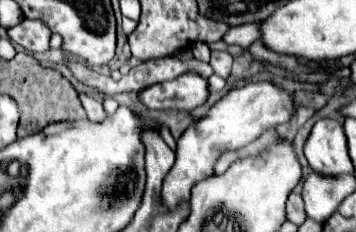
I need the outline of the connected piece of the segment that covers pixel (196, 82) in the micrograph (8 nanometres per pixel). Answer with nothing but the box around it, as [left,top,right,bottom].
[140,71,208,111]

